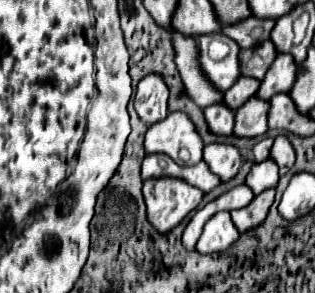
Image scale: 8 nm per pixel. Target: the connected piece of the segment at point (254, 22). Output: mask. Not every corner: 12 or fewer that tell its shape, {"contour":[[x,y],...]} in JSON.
{"contour":[[250,16],[222,32],[240,48],[268,40],[276,20]]}

